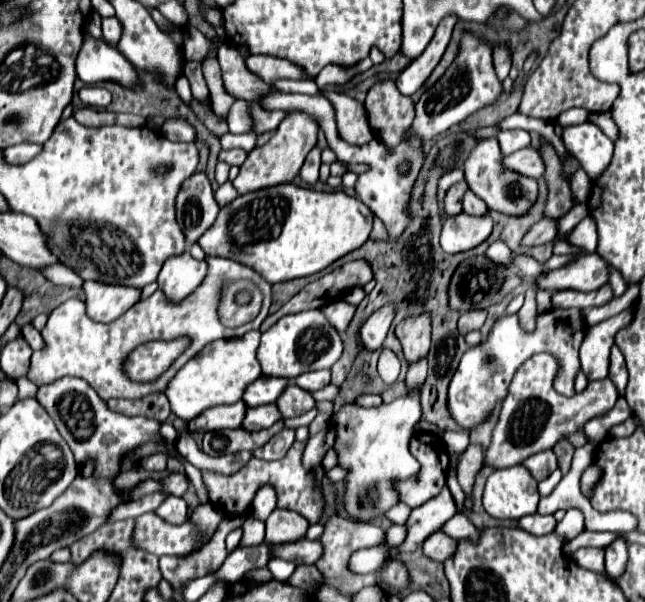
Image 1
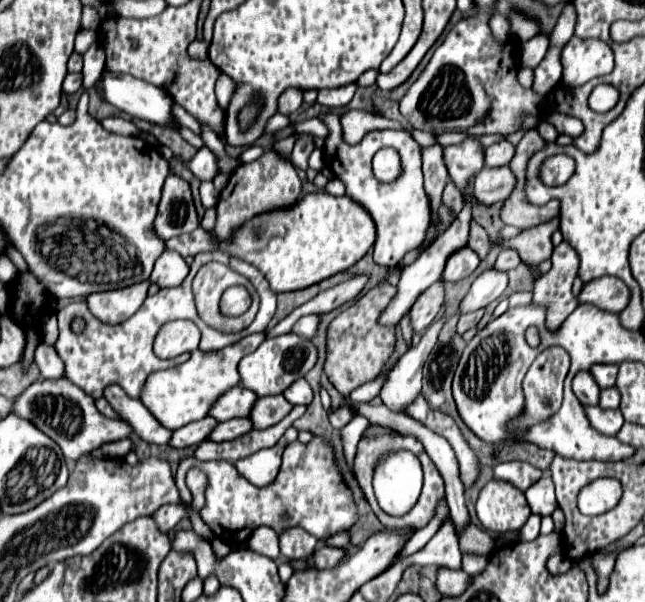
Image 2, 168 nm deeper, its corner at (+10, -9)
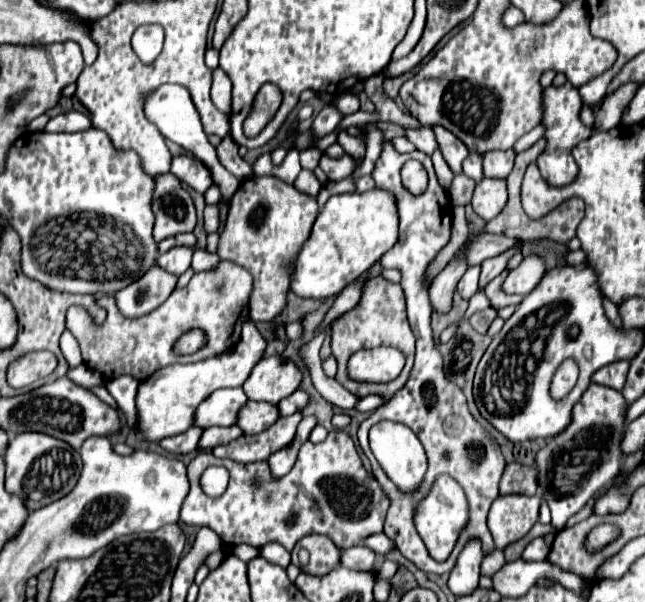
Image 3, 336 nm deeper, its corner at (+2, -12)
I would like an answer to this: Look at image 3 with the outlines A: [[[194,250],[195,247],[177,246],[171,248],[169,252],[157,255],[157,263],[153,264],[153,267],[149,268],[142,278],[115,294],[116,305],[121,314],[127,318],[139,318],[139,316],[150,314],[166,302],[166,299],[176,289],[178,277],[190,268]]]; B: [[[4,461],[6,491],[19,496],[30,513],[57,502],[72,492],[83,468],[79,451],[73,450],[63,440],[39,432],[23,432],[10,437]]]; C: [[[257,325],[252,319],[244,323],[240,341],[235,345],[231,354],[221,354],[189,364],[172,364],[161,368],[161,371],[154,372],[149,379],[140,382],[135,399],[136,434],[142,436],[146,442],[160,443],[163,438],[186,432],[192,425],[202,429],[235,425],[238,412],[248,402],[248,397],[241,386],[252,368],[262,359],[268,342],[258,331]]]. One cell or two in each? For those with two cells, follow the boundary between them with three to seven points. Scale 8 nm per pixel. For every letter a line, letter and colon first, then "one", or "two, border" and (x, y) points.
A: two, border (157, 262), (165, 271), (177, 277)
B: one
C: two, border (240, 387), (219, 388), (210, 393), (197, 406), (193, 414), (193, 424)

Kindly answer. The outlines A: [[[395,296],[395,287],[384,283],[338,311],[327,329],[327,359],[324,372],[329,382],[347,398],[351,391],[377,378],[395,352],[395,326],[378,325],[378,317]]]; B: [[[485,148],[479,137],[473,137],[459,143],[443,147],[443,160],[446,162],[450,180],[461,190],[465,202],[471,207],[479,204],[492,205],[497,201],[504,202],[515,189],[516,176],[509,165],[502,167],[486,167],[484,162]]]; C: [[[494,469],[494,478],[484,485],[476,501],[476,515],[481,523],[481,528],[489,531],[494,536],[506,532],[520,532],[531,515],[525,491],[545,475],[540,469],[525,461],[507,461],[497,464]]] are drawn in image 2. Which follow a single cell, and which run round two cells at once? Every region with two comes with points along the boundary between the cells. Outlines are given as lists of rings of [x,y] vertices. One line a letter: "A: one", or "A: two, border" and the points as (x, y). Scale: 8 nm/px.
A: one
B: two, border (485, 166), (473, 178), (471, 190), (479, 203)
C: two, border (494, 478), (506, 480), (524, 492)

